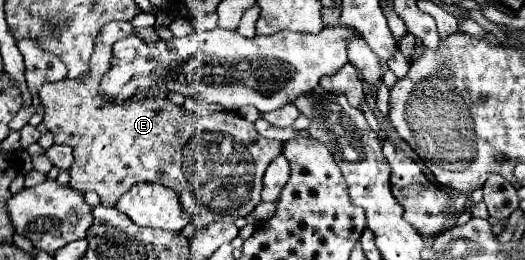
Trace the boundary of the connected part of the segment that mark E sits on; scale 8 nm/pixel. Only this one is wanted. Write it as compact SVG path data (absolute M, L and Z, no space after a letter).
M112 21L108 23L108 27L104 27L96 39L96 49L92 53L92 59L90 59L90 71L88 71L88 77L84 79L62 79L62 81L56 81L56 83L46 83L42 89L40 89L40 101L46 109L46 115L44 115L44 125L54 133L54 139L56 143L60 145L70 145L74 149L74 165L70 169L70 181L76 189L80 191L96 191L102 199L104 205L114 205L132 185L136 183L160 183L164 187L170 187L174 189L178 195L180 195L180 205L192 215L192 223L198 225L198 227L206 227L208 223L214 223L214 221L236 221L236 217L246 217L254 211L254 207L260 203L260 191L262 191L262 175L266 171L266 167L272 163L272 159L276 159L280 153L282 153L282 143L280 141L274 141L274 139L266 139L262 137L256 127L252 123L248 123L240 111L218 111L218 119L204 119L204 117L194 117L190 111L186 111L184 105L176 105L172 103L166 95L152 95L152 99L128 99L128 103L112 103L112 99L104 99L104 95L100 95L98 87L100 87L100 79L102 75L106 75L110 69L112 69L112 45L124 37L130 35L139 36L146 43L155 43L161 39L156 33L154 27L144 27L144 29L138 29L138 27L132 27L132 23L126 23L126 21Z

